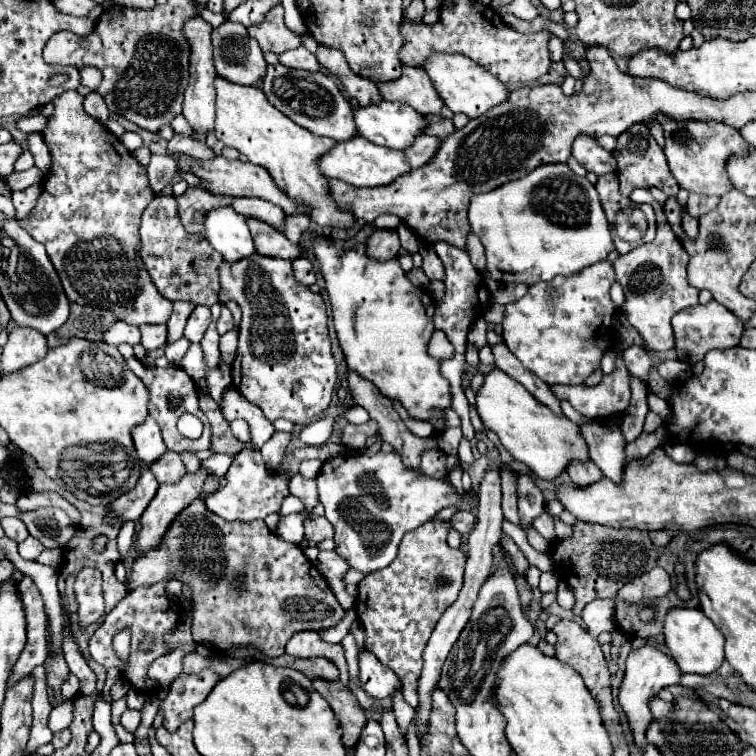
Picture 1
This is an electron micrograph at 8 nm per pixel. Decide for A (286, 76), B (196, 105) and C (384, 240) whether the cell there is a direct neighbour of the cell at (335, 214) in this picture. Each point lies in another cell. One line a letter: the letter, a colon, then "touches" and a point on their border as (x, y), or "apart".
A: touches (293, 120)
B: touches (215, 102)
C: apart

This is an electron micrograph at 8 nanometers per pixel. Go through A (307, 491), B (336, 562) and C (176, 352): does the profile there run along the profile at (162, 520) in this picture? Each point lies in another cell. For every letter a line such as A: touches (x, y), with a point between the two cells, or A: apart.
A: apart
B: apart
C: apart

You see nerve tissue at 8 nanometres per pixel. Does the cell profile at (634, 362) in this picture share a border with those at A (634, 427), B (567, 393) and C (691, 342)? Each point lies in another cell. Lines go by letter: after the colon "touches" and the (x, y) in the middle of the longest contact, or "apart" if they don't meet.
A: touches (639, 380)
B: touches (625, 364)
C: apart

